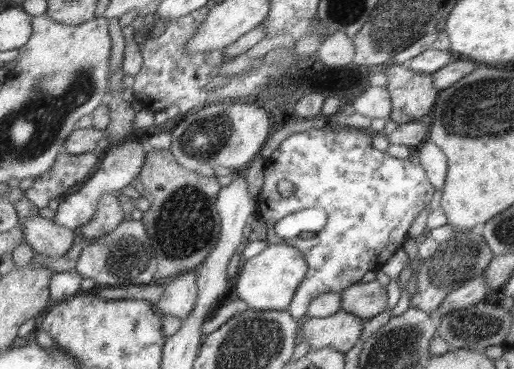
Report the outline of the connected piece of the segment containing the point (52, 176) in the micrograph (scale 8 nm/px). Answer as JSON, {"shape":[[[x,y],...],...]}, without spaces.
{"shape":[[[62,148],[52,166],[35,177],[31,186],[24,191],[26,199],[36,208],[46,207],[50,199],[62,195],[74,183],[84,181],[96,165],[97,158],[93,151],[72,155]]]}

